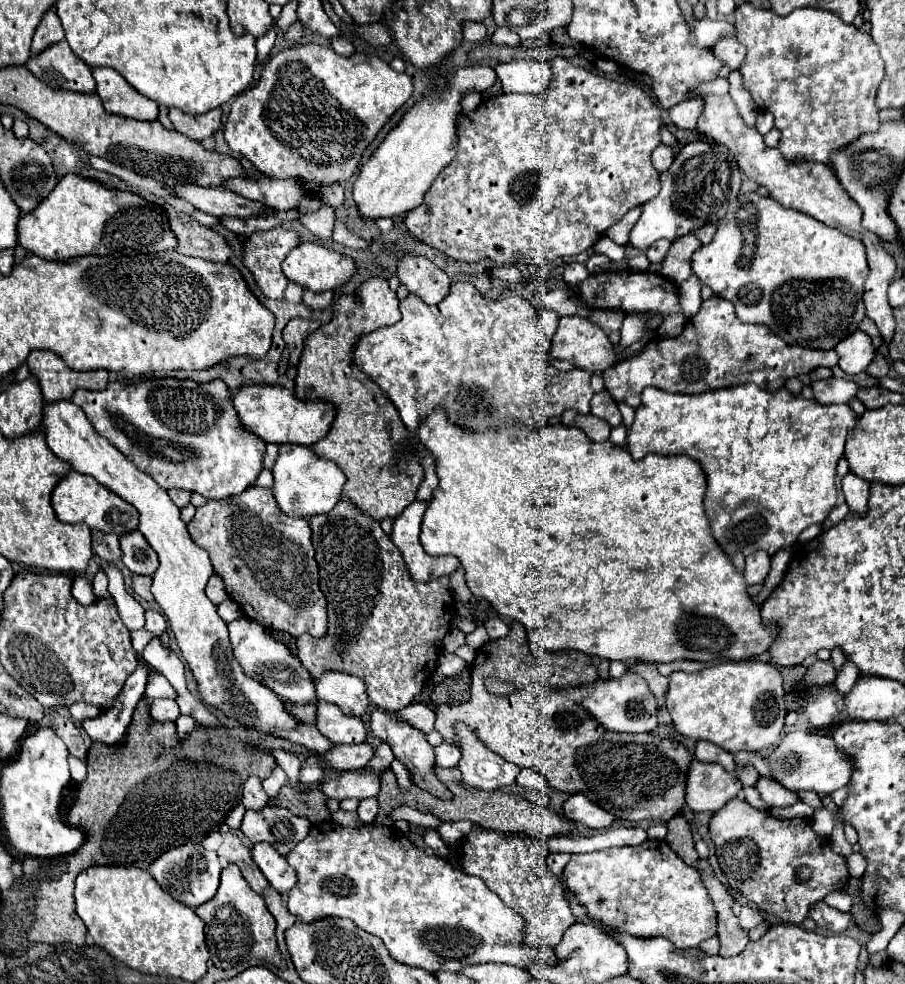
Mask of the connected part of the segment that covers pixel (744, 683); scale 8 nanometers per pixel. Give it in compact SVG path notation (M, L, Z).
M760 660L722 662L700 672L674 672L666 696L668 712L680 734L718 744L728 752L760 752L778 742L786 716L786 690L776 666Z

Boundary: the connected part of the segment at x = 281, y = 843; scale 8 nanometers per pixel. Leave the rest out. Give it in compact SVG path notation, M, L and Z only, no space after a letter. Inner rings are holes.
M266 806L260 812L246 810L242 820L242 832L252 844L268 842L282 856L286 856L290 848L294 848L308 834L308 830L308 818L296 816L290 810L278 806Z

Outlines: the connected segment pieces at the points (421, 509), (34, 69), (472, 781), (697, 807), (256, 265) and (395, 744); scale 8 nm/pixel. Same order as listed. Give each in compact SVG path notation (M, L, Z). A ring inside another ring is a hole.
M412 502L404 512L394 520L394 530L390 534L394 546L402 552L402 560L412 580L430 582L434 578L450 576L460 560L456 556L428 556L418 540L420 522L426 512L426 502Z
M66 40L50 46L48 52L32 56L26 68L50 88L74 92L94 92L96 88L92 68L74 56Z
M464 724L458 726L462 760L458 764L468 786L480 790L498 790L516 782L520 768L508 764L498 754L488 750Z
M694 760L688 772L686 804L694 812L718 812L728 800L736 798L742 784L738 776L726 772L720 764Z
M276 226L266 232L254 232L244 242L242 264L252 272L262 294L274 300L284 300L286 276L282 274L282 260L286 254L300 244L300 234Z
M374 706L372 716L370 716L368 730L370 730L376 738L380 738L382 742L390 744L390 748L392 748L396 760L400 760L400 762L404 764L404 768L410 772L410 776L412 776L412 780L414 780L414 784L416 784L418 788L428 790L430 794L434 794L434 796L438 796L438 798L448 798L448 800L450 800L450 798L452 798L452 792L438 780L438 776L436 776L436 772L434 772L434 768L436 768L436 764L434 764L434 746L426 740L426 734L424 734L422 730L414 728L412 724L396 722L396 720L392 718L392 714L394 714L394 712L390 712L390 710L384 710L384 708Z

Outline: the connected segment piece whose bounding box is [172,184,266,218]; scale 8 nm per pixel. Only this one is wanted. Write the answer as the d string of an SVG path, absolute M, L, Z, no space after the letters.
M176 184L172 188L174 196L192 204L194 208L208 212L212 216L240 216L240 218L248 218L248 216L262 216L264 214L264 206L242 198L222 186L216 188L202 188L198 184Z

